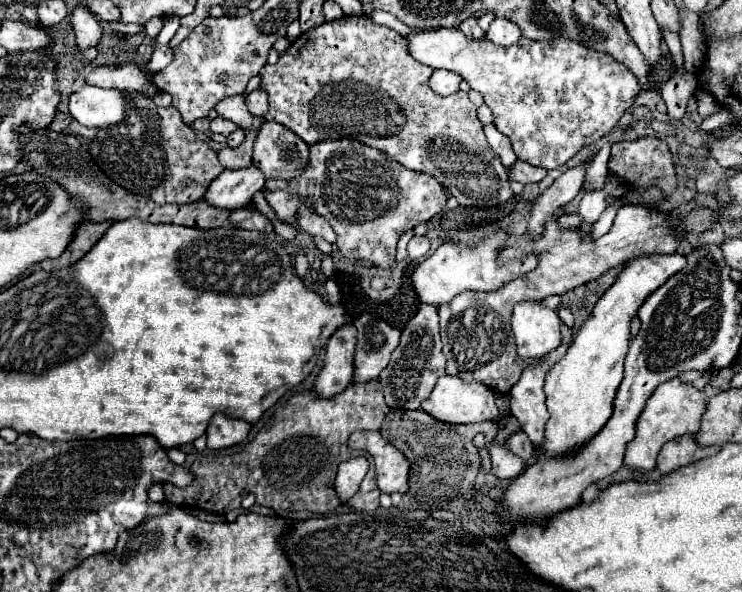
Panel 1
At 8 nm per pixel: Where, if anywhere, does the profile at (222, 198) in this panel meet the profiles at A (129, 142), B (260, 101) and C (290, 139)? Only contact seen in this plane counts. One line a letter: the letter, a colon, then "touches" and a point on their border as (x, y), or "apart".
A: touches (210, 183)
B: apart
C: touches (260, 170)

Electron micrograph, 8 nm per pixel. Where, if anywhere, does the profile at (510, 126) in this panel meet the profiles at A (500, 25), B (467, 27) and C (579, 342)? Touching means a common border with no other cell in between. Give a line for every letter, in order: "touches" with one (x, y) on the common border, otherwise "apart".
A: touches (501, 46)
B: touches (469, 36)
C: apart

